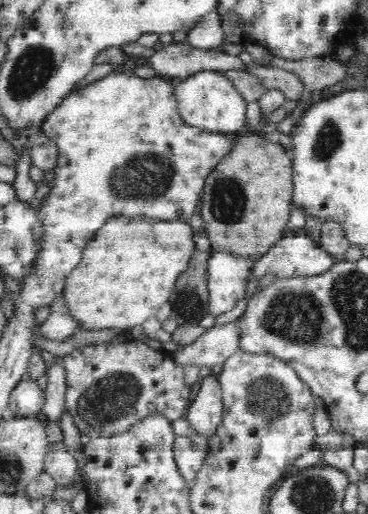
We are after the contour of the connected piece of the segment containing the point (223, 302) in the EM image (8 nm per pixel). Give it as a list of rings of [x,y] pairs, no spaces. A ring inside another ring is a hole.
[[[227,249],[210,251],[206,267],[207,288],[209,289],[209,310],[216,317],[236,307],[238,301],[246,297],[248,282],[252,279],[259,257],[242,257]]]

